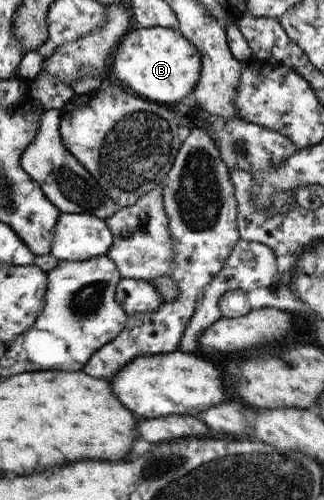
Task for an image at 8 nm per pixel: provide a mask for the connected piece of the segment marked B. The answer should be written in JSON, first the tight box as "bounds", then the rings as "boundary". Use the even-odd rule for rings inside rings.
{"bounds":[113,27,201,101],"boundary":[[[165,27],[141,28],[128,33],[115,49],[113,75],[131,93],[153,101],[181,101],[195,89],[201,72],[201,54],[179,31]]]}

